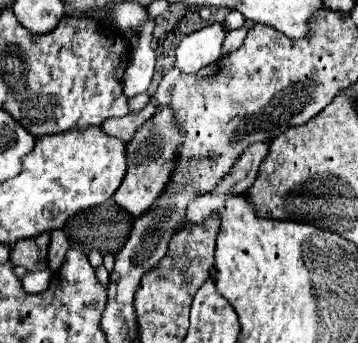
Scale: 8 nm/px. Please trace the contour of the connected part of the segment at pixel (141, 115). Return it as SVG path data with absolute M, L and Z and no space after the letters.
M148 102L140 112L134 112L134 114L122 116L122 118L106 120L100 128L102 128L106 134L110 134L110 136L114 136L114 138L120 138L120 140L128 142L128 140L134 136L136 128L138 128L140 124L144 124L144 122L154 114L154 110L156 110L154 102Z

